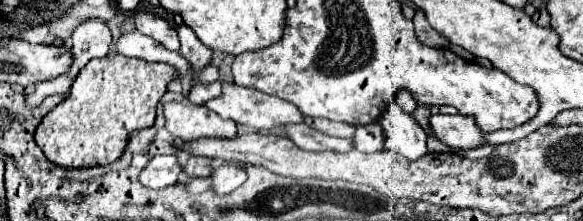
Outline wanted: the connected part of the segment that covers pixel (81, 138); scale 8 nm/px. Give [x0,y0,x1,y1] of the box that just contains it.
[34,54,174,168]

